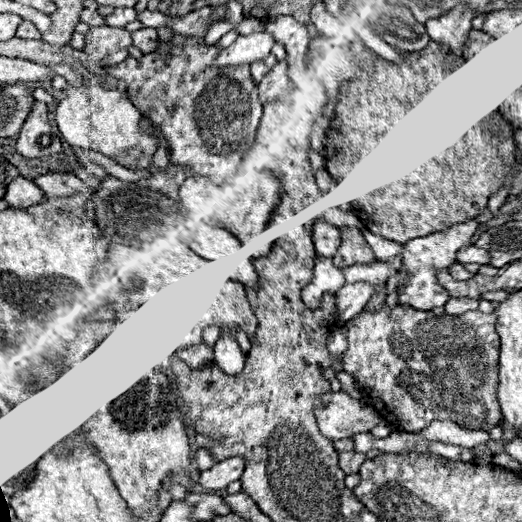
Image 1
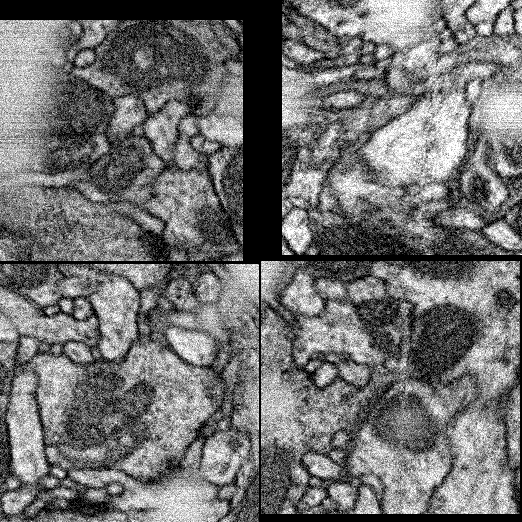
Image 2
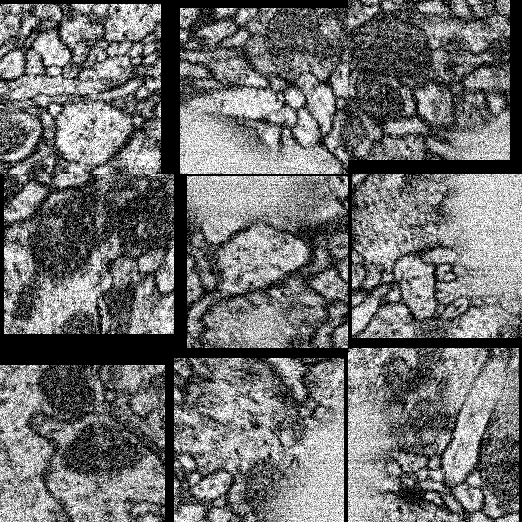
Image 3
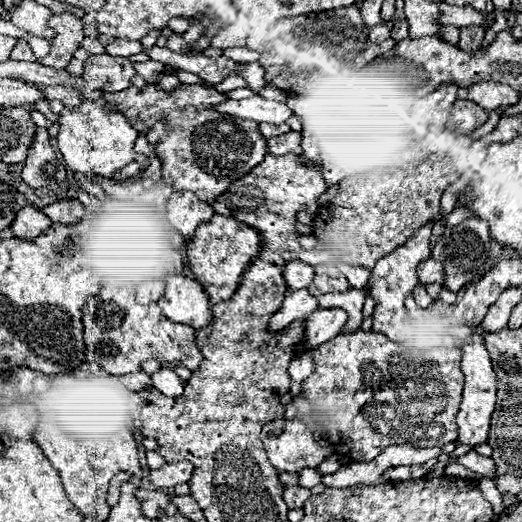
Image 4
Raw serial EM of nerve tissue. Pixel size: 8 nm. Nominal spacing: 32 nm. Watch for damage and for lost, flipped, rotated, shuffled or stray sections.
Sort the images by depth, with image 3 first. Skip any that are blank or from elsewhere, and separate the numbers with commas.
3, 2, 4, 1

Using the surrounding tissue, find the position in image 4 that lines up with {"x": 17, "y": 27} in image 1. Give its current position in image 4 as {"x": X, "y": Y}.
{"x": 12, "y": 48}

